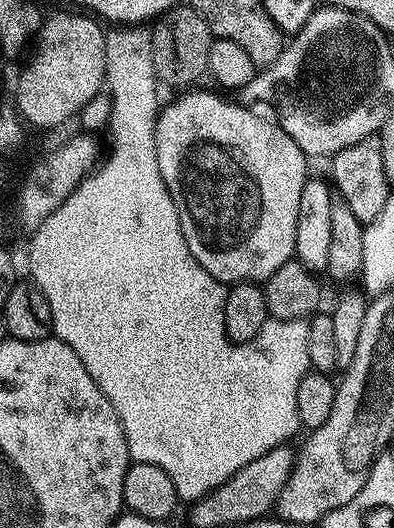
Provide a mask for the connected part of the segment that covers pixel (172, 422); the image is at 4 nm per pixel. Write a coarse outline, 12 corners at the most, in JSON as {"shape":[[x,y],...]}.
{"shape":[[142,25],[110,154],[29,280],[179,502],[287,444],[309,320],[248,343],[156,163]]}

